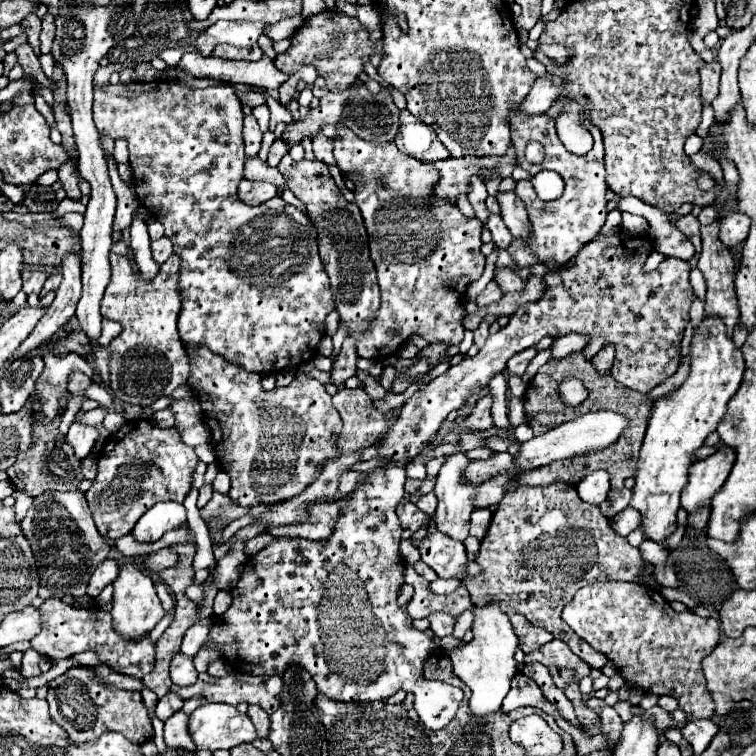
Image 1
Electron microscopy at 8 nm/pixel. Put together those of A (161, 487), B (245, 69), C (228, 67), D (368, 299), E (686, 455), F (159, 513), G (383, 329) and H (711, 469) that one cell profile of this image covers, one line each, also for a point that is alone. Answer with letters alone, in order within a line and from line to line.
A
B C
D
E
F
G
H

